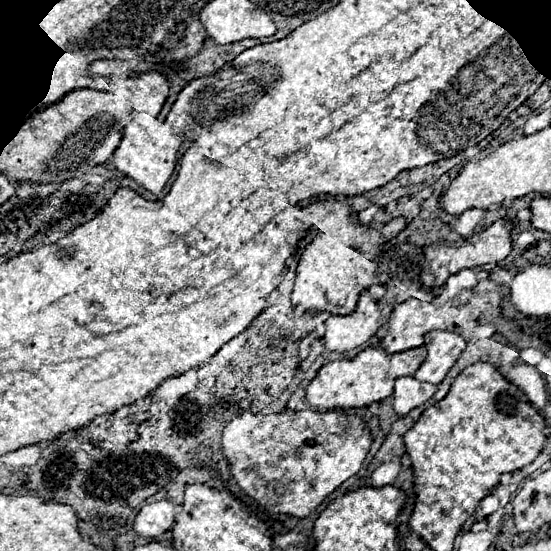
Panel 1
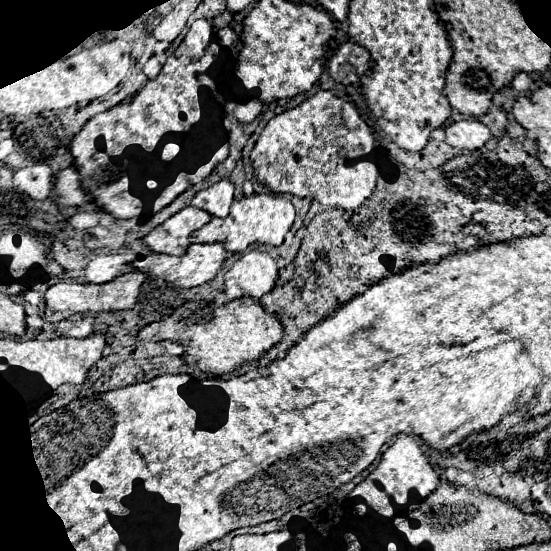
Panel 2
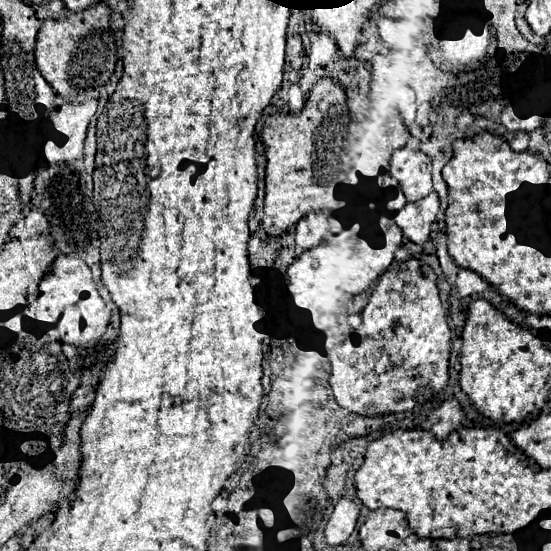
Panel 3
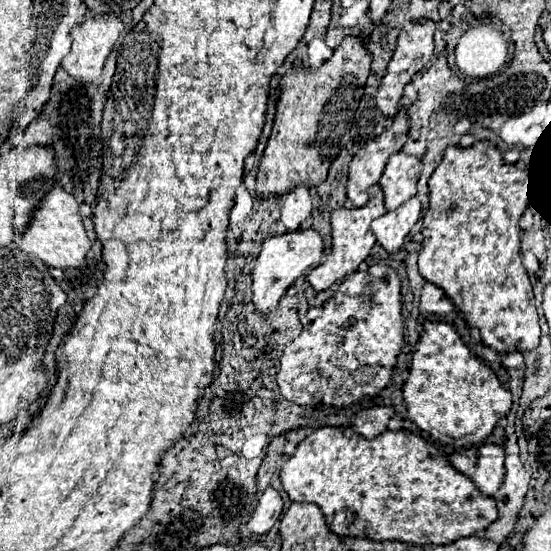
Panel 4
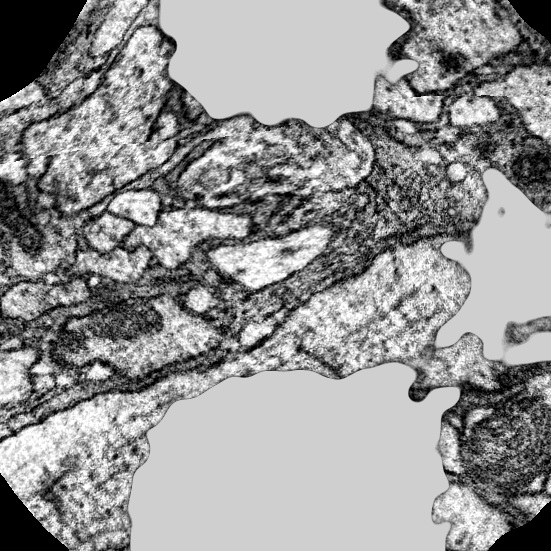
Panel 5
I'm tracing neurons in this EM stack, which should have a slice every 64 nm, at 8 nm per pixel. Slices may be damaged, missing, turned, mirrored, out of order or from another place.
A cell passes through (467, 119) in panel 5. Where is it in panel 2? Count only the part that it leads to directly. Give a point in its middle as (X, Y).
(466, 134)

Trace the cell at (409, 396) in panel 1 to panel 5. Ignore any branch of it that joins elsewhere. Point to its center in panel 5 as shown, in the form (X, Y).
(142, 207)

